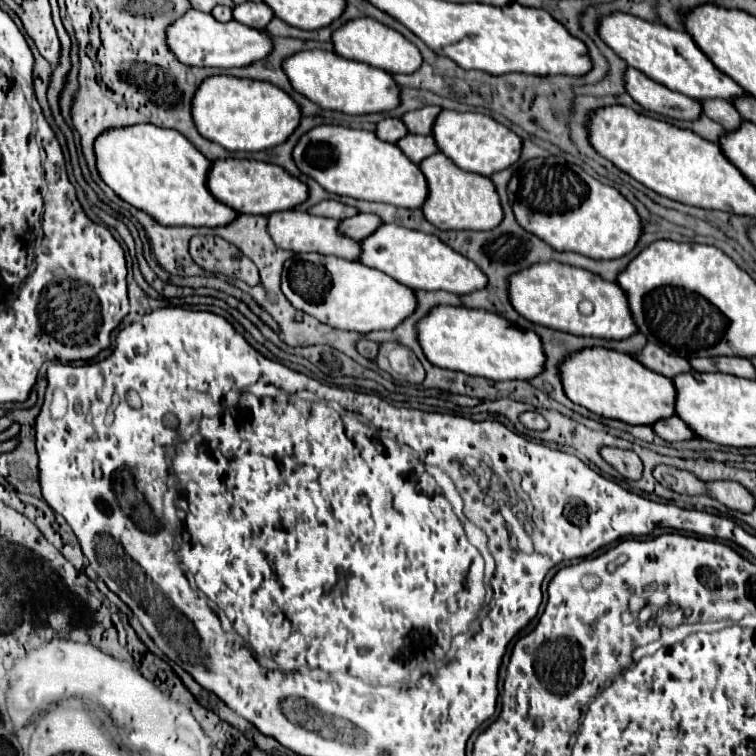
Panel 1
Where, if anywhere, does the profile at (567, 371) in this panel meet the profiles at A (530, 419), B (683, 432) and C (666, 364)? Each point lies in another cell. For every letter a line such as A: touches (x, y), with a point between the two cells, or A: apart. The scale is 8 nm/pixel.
A: apart
B: touches (662, 418)
C: touches (650, 368)

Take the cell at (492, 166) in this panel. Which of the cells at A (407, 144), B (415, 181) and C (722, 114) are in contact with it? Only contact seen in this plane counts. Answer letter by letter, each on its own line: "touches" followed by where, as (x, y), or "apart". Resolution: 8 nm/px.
A: touches (435, 143)
B: apart
C: apart

